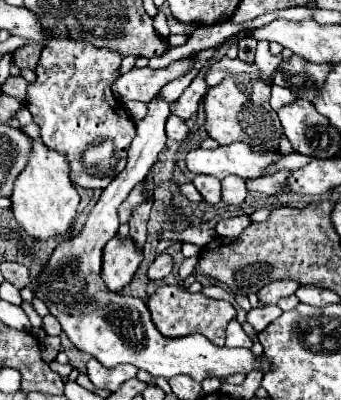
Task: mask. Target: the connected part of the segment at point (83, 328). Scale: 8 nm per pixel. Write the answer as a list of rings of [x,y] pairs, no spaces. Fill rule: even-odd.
[[[152,99],[148,103],[148,115],[136,125],[136,137],[128,149],[128,163],[124,171],[116,175],[114,181],[102,191],[100,199],[92,207],[92,213],[88,215],[82,233],[56,247],[42,275],[38,277],[38,285],[34,287],[34,293],[38,299],[42,299],[48,305],[50,313],[60,321],[62,331],[70,337],[70,341],[80,351],[86,351],[94,359],[98,359],[104,367],[112,369],[120,363],[130,363],[138,369],[148,371],[152,377],[172,379],[174,375],[182,373],[198,383],[202,383],[208,377],[226,379],[228,375],[236,375],[236,373],[242,375],[248,375],[250,371],[268,373],[274,369],[272,361],[266,359],[264,355],[256,357],[250,349],[218,347],[200,333],[178,337],[178,339],[164,337],[154,327],[148,307],[142,299],[112,293],[100,277],[102,249],[118,233],[118,225],[120,225],[118,207],[132,191],[132,187],[146,177],[146,173],[158,159],[158,153],[164,149],[166,145],[164,123],[168,115],[170,115],[168,103],[158,99]]]

